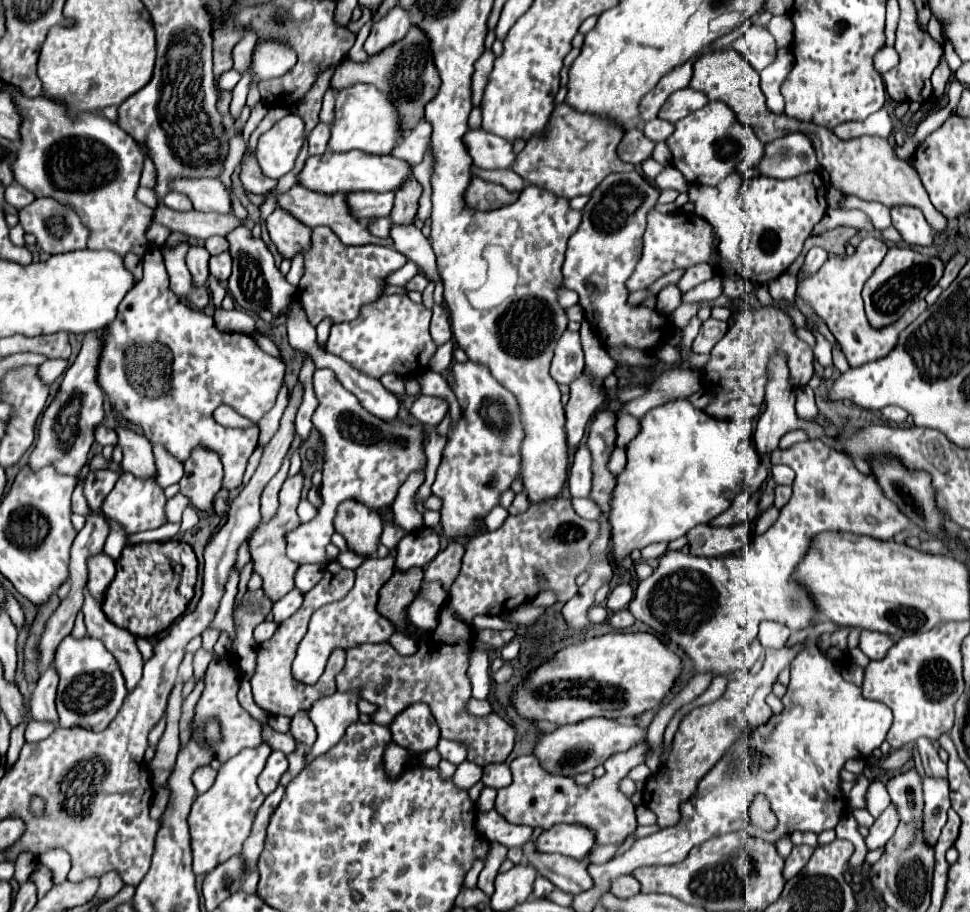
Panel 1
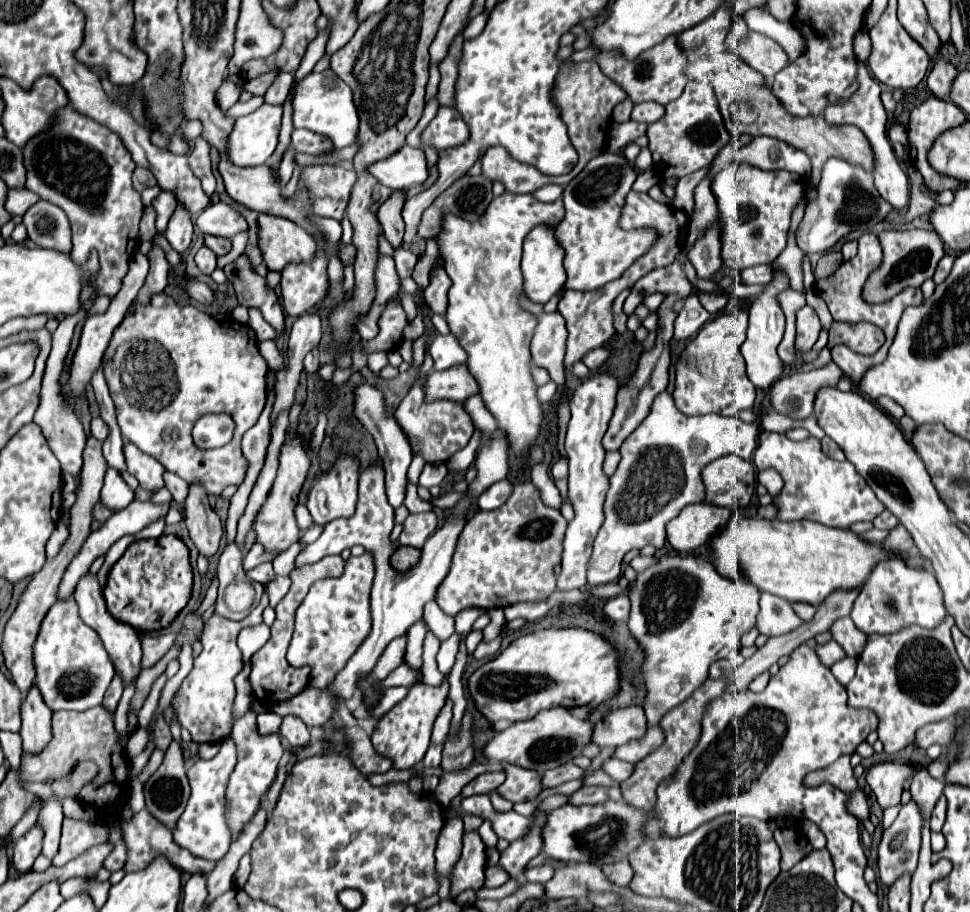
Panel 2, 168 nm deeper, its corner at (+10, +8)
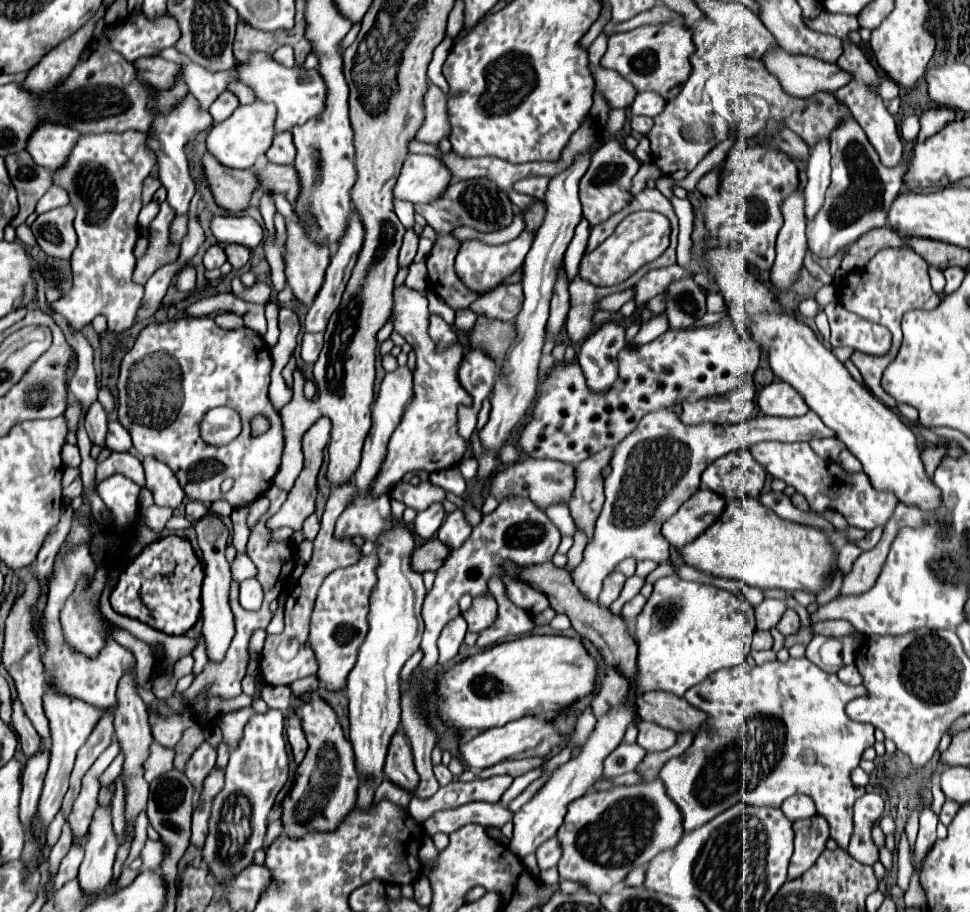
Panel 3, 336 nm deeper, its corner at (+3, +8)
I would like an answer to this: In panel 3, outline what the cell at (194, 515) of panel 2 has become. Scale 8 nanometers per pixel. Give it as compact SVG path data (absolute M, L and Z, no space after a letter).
M213 512L205 514L201 520L195 522L195 532L197 532L197 542L203 552L205 560L205 580L203 580L203 636L207 644L207 656L209 660L221 660L227 652L227 644L231 642L235 628L233 628L233 614L227 604L229 596L229 584L231 584L231 572L229 564L225 560L225 548L229 544L229 528L223 524L219 516Z

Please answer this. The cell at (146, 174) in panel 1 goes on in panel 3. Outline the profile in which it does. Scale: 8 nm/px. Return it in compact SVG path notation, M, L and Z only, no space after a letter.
M147 176L147 178L145 178L145 182L143 182L143 202L145 202L145 204L151 200L153 192L155 192L159 186L161 186L161 182L157 180L157 176Z

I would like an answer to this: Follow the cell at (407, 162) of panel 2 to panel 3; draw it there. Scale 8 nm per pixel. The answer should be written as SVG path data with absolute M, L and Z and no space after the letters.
M409 154L393 186L393 196L413 204L431 202L443 194L449 182L451 172L441 160L429 154Z

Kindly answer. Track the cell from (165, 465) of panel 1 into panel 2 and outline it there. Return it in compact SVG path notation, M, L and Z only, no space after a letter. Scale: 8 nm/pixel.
M166 472L164 474L164 480L166 480L166 488L172 492L172 500L180 506L180 508L184 508L184 500L186 500L186 496L188 496L188 482L184 482L184 480L180 480L176 474L172 474L172 472Z

